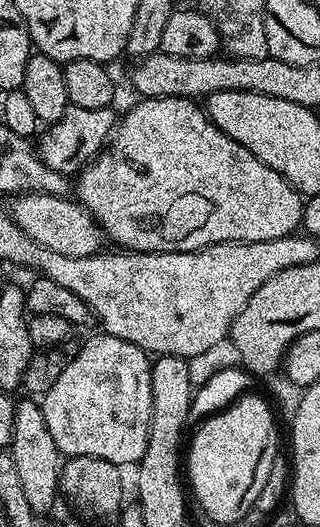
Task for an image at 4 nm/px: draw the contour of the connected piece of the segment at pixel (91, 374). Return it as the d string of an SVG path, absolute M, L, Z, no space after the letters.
M98 333L92 339L83 339L79 351L61 372L61 377L53 387L41 396L41 406L45 413L45 425L53 436L60 456L104 458L118 465L138 464L142 459L151 428L153 413L153 389L151 388L152 360L148 352L121 337Z

